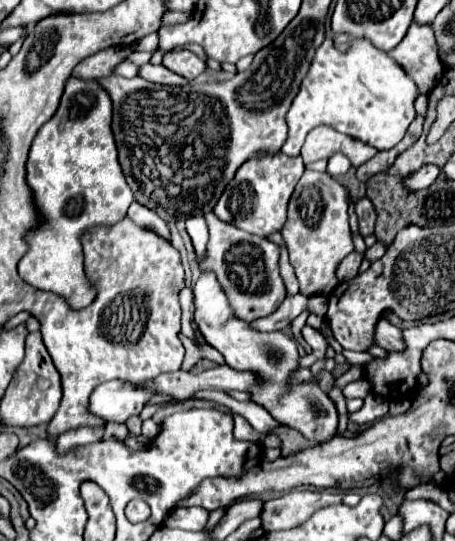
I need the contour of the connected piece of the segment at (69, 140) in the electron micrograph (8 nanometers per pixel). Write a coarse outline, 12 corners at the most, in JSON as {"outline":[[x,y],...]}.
{"outline":[[72,76],[38,130],[26,180],[42,224],[24,282],[74,310],[96,290],[82,232],[134,202],[112,104]]}

